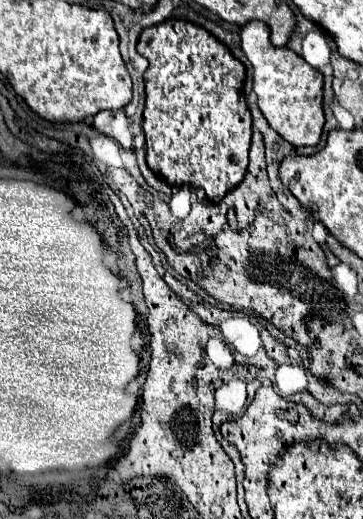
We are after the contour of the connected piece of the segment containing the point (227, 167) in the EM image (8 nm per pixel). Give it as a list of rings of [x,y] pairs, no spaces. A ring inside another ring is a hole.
[[[167,20],[159,26],[145,28],[139,36],[137,52],[149,60],[145,72],[147,104],[143,112],[143,130],[147,142],[149,168],[171,186],[191,186],[203,190],[209,202],[219,202],[231,188],[239,186],[247,172],[247,154],[251,144],[251,112],[243,94],[245,68],[231,52],[205,28],[183,22]]]

